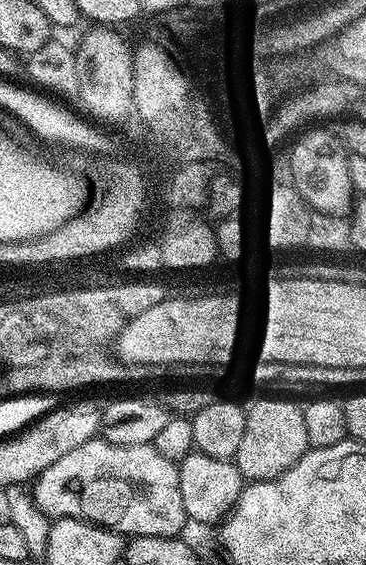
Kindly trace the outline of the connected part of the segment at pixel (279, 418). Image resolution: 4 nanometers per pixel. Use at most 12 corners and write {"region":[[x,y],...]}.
{"region":[[300,403],[246,407],[234,464],[248,483],[281,476],[309,447]]}

